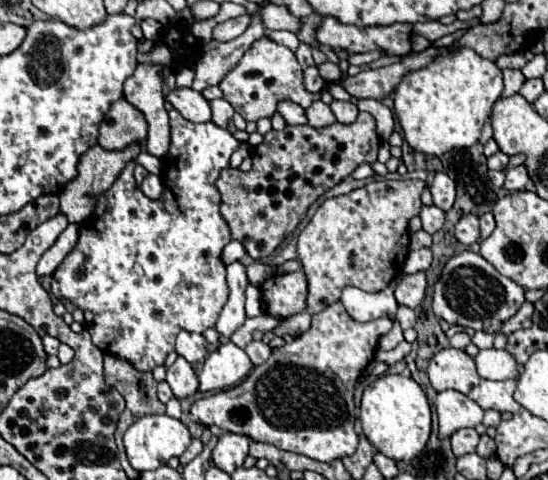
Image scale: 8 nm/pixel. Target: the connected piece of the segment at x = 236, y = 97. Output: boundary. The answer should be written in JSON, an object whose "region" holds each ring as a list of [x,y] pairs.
{"region":[[[267,35],[257,39],[243,55],[243,59],[233,67],[219,83],[219,89],[223,91],[223,99],[227,99],[233,109],[245,119],[245,121],[259,121],[261,117],[273,117],[277,111],[277,103],[283,99],[295,101],[301,107],[309,107],[315,99],[319,99],[319,93],[307,93],[303,89],[303,69],[295,59],[295,53],[289,51],[285,45],[275,43]]]}

